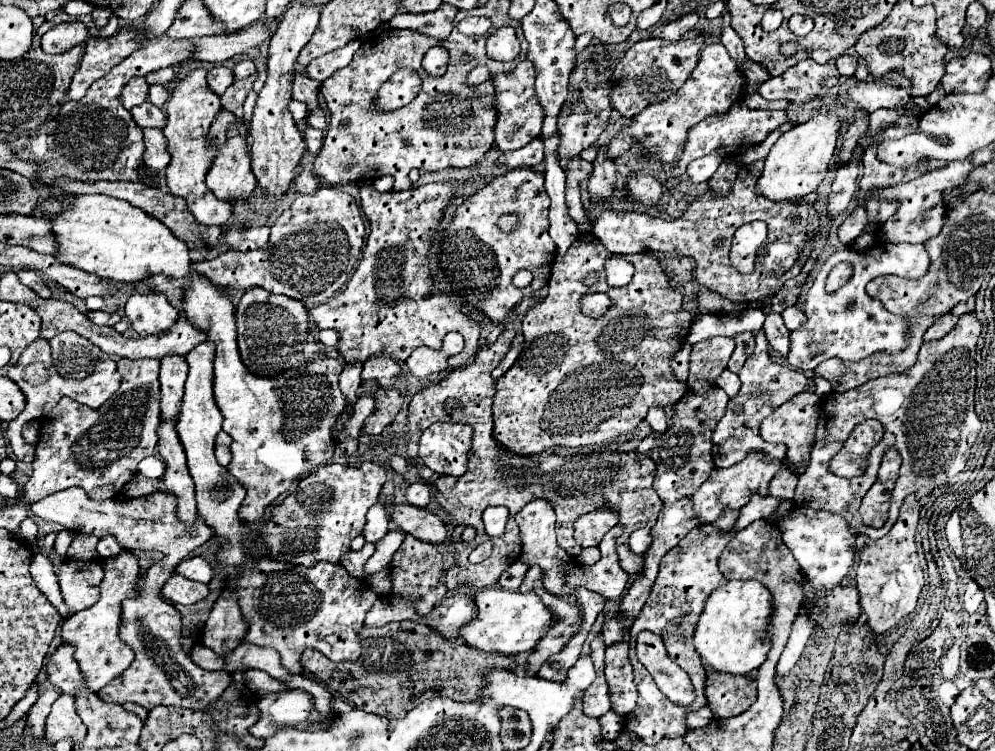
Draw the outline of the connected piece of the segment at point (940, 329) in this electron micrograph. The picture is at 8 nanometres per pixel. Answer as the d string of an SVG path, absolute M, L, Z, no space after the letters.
M944 314L944 316L936 318L934 324L926 330L924 340L938 340L938 338L946 336L958 324L958 320L960 320L960 316L952 316L952 314Z

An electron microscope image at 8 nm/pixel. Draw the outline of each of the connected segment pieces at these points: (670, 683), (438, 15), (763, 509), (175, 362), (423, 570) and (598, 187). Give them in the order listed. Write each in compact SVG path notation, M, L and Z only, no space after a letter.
M652 632L638 636L638 660L648 668L656 686L680 706L688 706L694 700L694 688L686 672L666 656L662 640Z
M442 4L438 10L426 12L426 14L412 14L412 12L400 8L394 14L394 18L388 22L388 26L416 30L416 32L422 32L422 34L434 36L434 38L446 38L452 32L452 22L454 22L456 12L458 12L458 8L450 6L450 4Z
M750 496L750 502L740 510L740 518L736 522L736 530L752 524L754 520L760 520L760 518L770 518L778 506L786 502L786 500L780 500L780 498L774 498L774 496Z
M170 354L164 356L160 366L160 386L162 386L162 416L164 420L176 420L178 408L182 404L182 392L184 392L184 380L188 376L188 364L184 356Z
M414 536L404 538L402 546L396 550L392 558L390 572L392 572L392 594L414 600L414 608L418 608L418 614L430 612L430 608L434 608L434 604L438 604L448 592L442 554L436 550L436 546L422 544L420 540L414 540Z
M600 146L598 156L594 160L594 172L588 180L588 190L590 190L590 194L608 196L614 190L614 182L616 182L614 162L606 156L606 146Z

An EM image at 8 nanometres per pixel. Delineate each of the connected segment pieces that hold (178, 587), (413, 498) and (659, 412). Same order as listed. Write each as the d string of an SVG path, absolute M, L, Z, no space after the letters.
M174 574L164 586L162 586L162 596L170 602L176 604L196 604L208 596L208 586L202 582L194 582L188 578L182 578Z
M414 482L412 486L408 486L406 490L406 498L412 506L418 506L418 508L426 508L428 506L428 500L430 500L430 490L426 484L422 482Z
M652 408L646 416L646 422L650 424L650 428L654 432L664 432L668 426L666 426L666 416L664 416L664 410L662 408Z

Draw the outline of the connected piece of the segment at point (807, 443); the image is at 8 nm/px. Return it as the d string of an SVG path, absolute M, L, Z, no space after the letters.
M804 392L802 396L796 396L794 400L782 404L782 408L776 408L760 426L760 434L766 442L784 442L788 446L786 460L794 474L804 474L810 464L810 450L814 446L814 434L820 414L820 398L814 392Z

